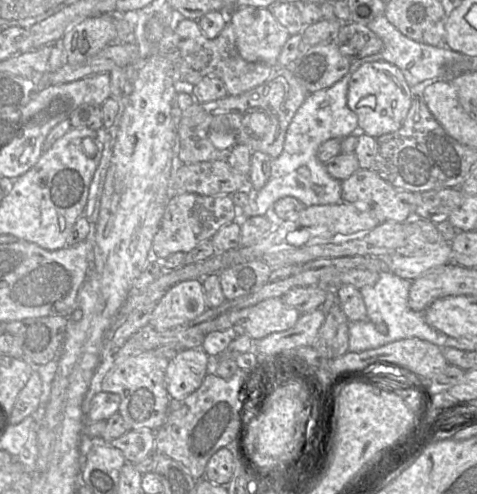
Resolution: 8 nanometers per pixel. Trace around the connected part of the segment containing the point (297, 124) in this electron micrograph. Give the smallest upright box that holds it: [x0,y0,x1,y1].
[238,72,359,219]

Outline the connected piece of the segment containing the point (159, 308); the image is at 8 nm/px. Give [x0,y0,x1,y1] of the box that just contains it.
[149,280,206,331]

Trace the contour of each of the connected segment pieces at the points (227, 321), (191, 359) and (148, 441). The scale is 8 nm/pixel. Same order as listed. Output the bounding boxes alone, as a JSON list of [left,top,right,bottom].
[[215,298,300,340],[165,348,208,400],[108,429,155,464]]

